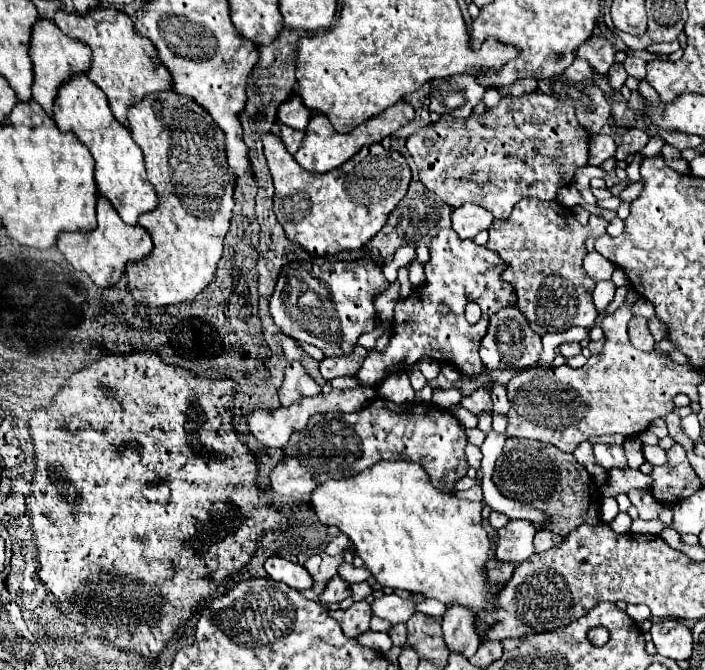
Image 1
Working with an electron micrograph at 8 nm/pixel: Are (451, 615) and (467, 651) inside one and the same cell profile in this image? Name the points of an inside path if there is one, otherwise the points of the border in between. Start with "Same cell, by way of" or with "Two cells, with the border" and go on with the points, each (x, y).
Same cell, by way of (464, 619)

